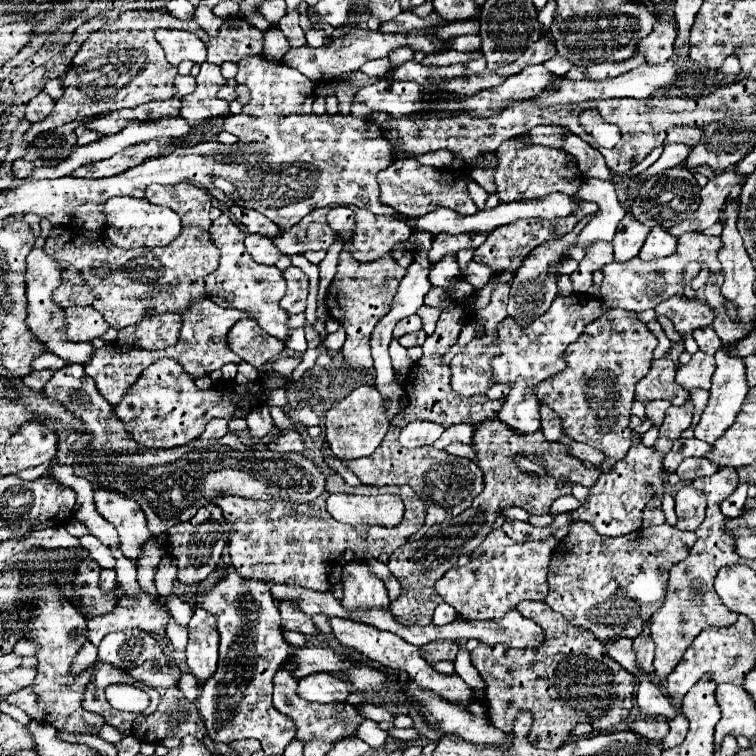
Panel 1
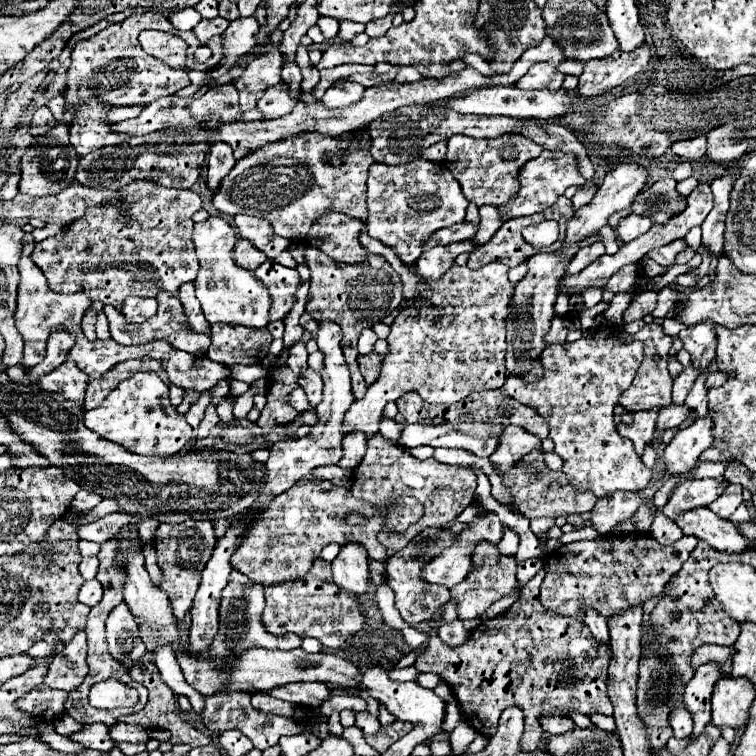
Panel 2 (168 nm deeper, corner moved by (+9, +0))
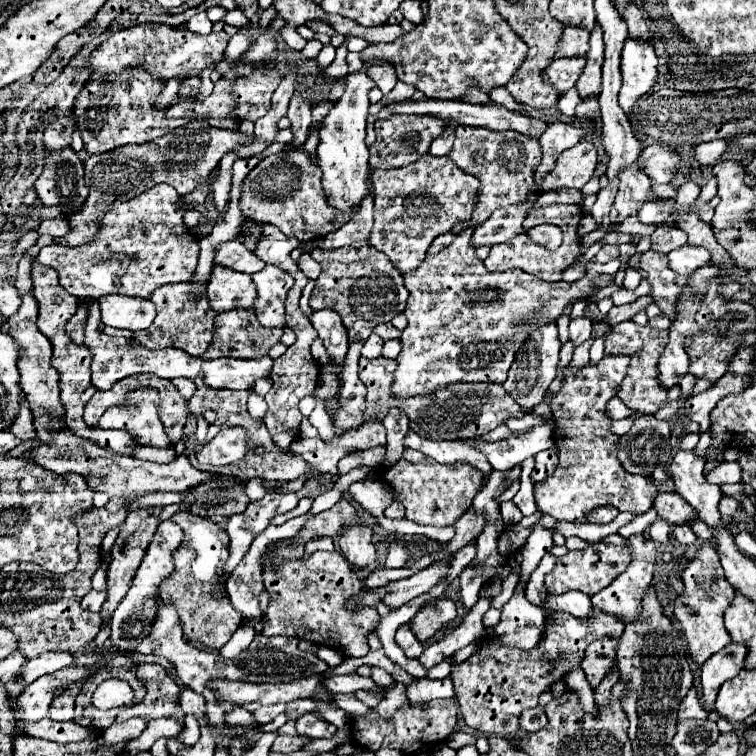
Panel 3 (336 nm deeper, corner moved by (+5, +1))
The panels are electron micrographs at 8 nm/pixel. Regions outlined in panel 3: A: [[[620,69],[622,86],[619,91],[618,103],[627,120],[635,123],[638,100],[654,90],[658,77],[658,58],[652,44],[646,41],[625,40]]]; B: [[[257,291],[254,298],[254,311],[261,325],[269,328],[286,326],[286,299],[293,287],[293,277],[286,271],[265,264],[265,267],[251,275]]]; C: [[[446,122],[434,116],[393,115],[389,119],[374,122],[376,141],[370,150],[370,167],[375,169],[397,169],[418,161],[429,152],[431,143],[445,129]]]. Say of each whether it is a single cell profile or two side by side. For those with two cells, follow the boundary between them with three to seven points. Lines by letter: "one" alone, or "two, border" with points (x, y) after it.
A: one
B: one
C: one

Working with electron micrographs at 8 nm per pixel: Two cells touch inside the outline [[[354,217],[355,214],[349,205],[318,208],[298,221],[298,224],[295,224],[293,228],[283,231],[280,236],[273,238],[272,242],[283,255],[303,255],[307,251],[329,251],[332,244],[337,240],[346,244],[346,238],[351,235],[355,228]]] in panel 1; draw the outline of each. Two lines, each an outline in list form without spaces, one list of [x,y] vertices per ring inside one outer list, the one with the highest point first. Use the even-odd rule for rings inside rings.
[[[349,205],[335,206],[329,209],[327,222],[341,234],[342,238],[348,238],[355,228],[354,217],[355,214]]]
[[[322,207],[313,210],[293,228],[273,238],[272,242],[278,247],[279,252],[283,255],[303,255],[307,251],[329,251],[337,240],[346,244],[346,238],[342,238],[327,222],[329,209]]]

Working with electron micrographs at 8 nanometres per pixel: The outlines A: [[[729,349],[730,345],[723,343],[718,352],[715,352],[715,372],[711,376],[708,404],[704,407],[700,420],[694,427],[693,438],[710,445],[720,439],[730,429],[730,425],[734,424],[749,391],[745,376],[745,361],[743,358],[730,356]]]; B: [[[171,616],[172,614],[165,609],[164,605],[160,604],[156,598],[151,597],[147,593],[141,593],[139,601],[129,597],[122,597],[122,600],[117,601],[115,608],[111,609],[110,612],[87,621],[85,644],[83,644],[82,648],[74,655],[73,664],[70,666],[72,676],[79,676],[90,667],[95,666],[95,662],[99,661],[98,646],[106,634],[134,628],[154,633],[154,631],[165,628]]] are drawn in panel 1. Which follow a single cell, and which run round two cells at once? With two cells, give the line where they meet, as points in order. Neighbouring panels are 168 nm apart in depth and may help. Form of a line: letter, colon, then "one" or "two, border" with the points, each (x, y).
A: one
B: one

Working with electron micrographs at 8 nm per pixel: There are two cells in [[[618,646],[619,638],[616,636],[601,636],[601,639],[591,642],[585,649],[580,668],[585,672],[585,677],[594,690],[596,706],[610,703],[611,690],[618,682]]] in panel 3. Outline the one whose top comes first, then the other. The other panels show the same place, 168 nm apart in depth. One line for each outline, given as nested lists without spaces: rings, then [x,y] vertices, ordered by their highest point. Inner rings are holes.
[[[601,636],[601,639],[591,642],[586,647],[580,668],[585,672],[591,689],[597,689],[617,665],[618,646],[619,638],[616,636]]]
[[[614,666],[614,669],[611,673],[607,674],[607,678],[603,679],[597,689],[594,690],[594,702],[596,706],[604,706],[609,704],[612,698],[611,690],[613,685],[616,685],[619,679],[619,670],[618,666]]]

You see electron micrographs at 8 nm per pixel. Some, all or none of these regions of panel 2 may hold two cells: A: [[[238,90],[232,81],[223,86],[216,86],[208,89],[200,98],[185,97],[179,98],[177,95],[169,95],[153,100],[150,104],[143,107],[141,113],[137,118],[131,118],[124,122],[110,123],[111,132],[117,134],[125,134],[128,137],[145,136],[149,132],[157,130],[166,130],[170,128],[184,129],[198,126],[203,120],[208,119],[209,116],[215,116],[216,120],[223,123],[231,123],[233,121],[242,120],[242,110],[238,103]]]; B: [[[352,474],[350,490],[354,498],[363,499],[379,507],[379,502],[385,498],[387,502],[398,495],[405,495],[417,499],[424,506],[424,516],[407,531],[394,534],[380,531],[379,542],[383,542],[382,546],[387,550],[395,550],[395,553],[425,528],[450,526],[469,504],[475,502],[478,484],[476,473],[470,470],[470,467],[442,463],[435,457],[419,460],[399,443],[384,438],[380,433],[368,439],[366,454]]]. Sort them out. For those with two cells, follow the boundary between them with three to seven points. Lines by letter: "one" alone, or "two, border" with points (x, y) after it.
A: one
B: one

